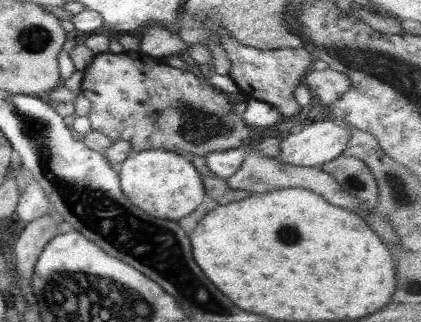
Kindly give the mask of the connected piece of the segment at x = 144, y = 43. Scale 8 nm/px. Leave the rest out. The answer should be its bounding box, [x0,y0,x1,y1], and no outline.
[140,23,189,59]

